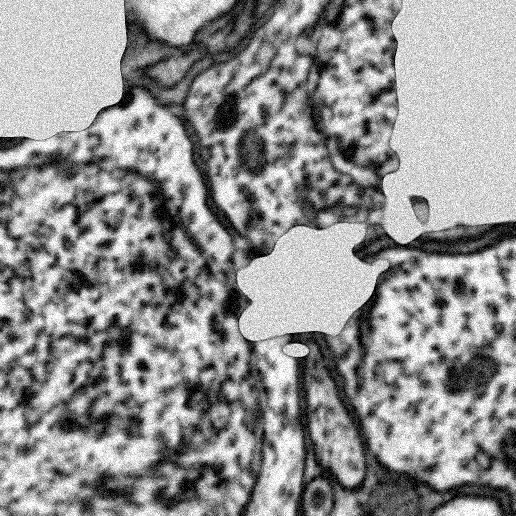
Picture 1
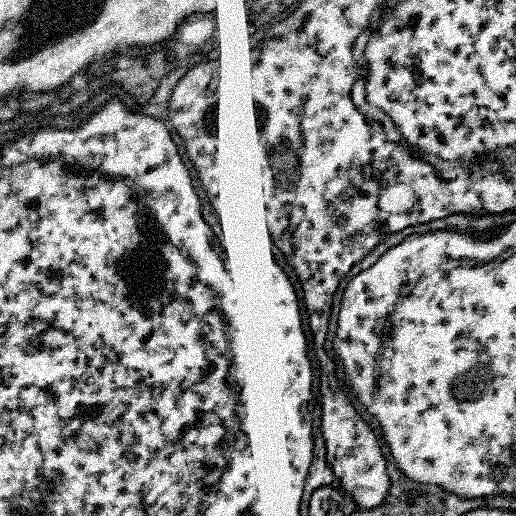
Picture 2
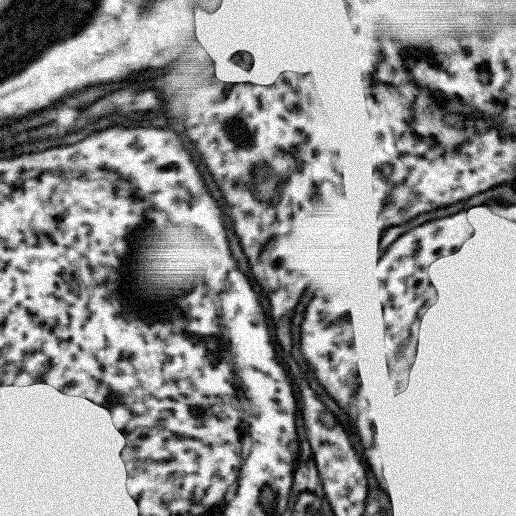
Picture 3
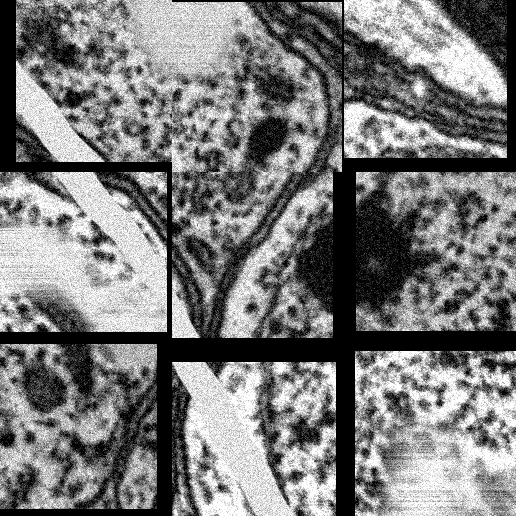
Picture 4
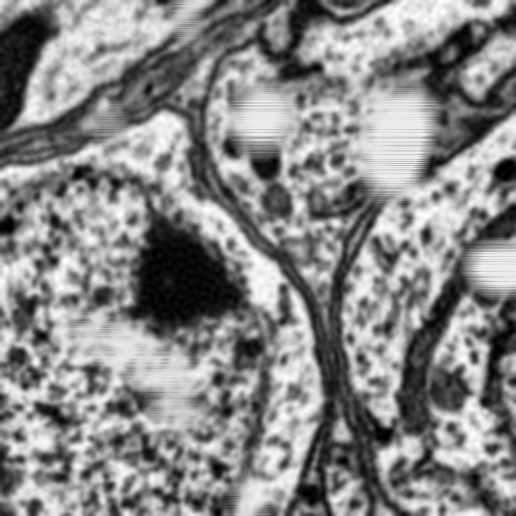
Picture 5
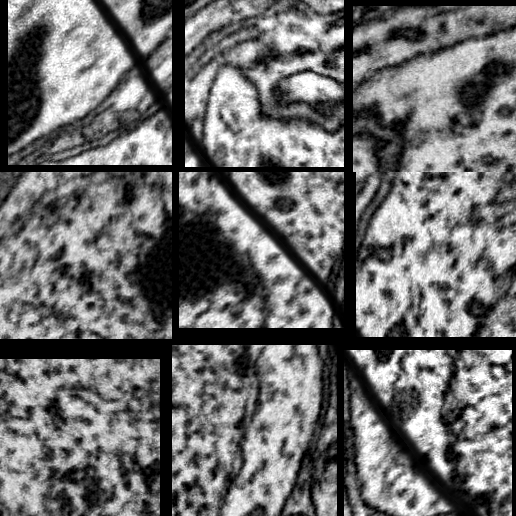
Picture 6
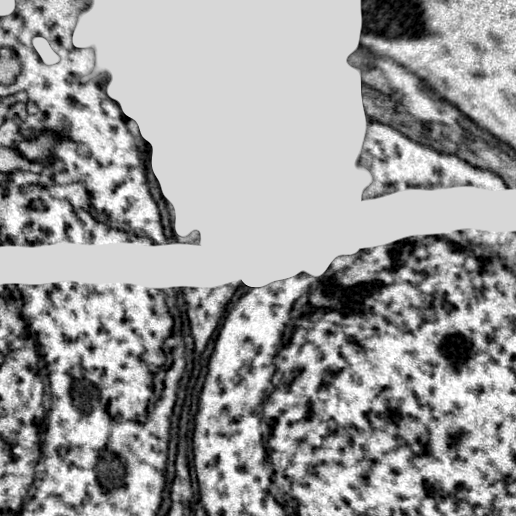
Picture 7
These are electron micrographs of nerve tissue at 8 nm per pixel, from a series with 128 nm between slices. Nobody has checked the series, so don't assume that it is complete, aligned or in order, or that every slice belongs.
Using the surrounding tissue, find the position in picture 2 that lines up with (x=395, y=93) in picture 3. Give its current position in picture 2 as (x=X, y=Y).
(x=398, y=96)

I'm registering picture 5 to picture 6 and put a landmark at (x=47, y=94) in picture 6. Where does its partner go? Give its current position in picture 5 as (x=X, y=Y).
(x=23, y=103)

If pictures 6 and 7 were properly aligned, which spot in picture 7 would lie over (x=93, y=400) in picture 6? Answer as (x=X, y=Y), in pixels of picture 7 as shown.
(x=422, y=414)

